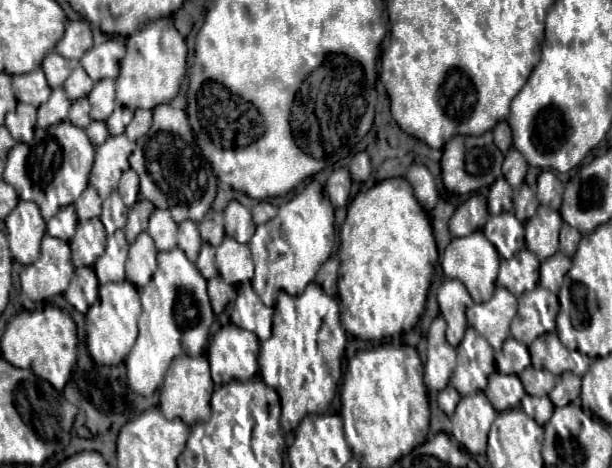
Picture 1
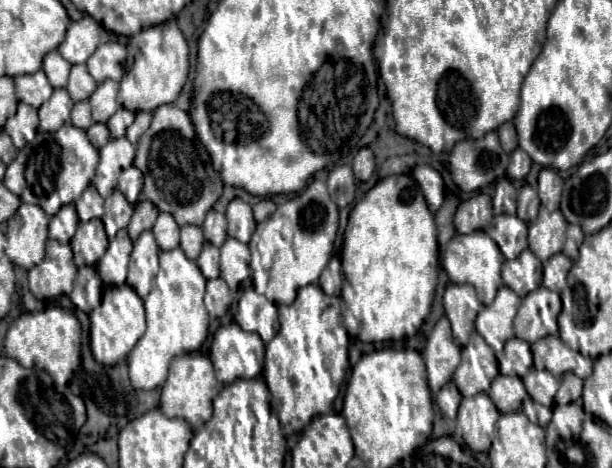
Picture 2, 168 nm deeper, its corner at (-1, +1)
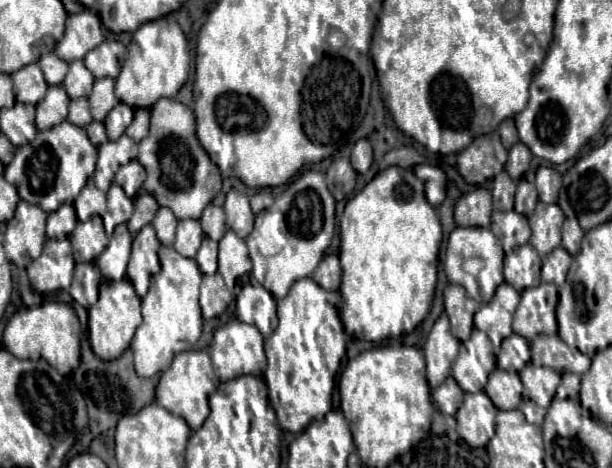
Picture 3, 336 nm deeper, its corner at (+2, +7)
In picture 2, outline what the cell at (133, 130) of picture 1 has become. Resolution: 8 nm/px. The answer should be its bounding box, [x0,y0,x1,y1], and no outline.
[126,112,152,144]

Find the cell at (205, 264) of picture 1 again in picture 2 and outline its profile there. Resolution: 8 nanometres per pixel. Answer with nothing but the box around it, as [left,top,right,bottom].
[196,242,220,278]

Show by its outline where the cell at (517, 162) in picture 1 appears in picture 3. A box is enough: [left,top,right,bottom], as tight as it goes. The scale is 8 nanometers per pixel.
[505,142,531,182]

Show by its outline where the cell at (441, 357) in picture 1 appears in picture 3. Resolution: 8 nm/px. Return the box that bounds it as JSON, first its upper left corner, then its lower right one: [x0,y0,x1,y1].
[423,312,459,388]

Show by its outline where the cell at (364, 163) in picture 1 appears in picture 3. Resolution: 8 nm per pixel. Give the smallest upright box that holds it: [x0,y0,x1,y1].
[351,138,373,174]

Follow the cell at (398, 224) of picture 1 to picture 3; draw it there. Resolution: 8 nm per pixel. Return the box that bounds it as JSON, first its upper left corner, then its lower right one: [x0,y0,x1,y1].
[339,166,443,343]

